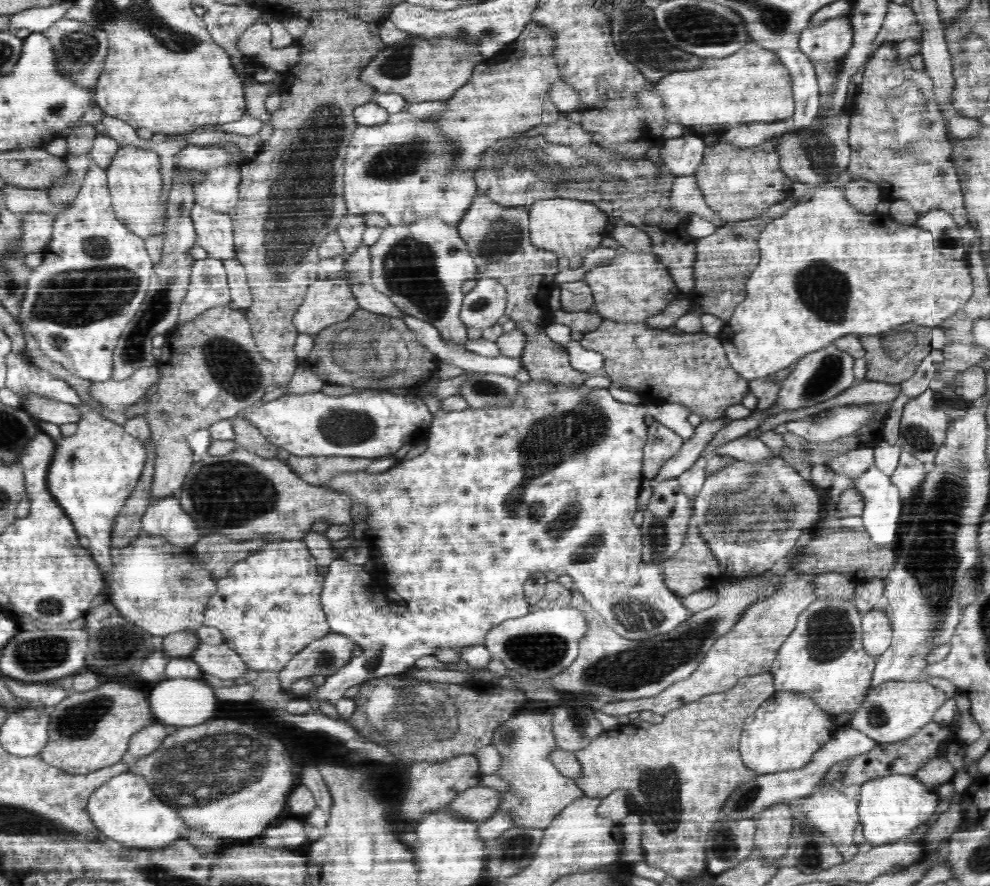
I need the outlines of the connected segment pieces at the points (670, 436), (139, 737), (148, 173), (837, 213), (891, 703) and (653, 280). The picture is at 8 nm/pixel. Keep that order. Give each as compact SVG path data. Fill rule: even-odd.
M658 420L650 422L643 448L643 477L651 481L683 445L683 438Z
M151 722L130 737L128 750L122 757L122 761L130 765L140 757L155 751L162 744L162 740L166 738L166 734L168 734L168 728L164 724Z
M133 146L120 147L106 168L115 217L142 240L154 234L162 237L166 228L166 203L162 201L163 169L158 153Z
M819 185L810 192L810 198L801 205L794 205L784 213L784 216L775 218L766 225L758 238L758 249L760 253L759 264L747 279L746 298L734 309L733 315L725 321L718 338L726 352L728 362L734 371L742 375L742 378L750 382L758 378L768 377L778 370L787 369L794 362L802 359L807 353L821 350L833 344L835 340L847 334L858 334L859 337L877 335L887 330L905 330L910 324L916 323L922 326L938 327L947 317L960 312L960 308L966 304L973 293L973 280L968 262L962 260L950 260L936 250L932 242L932 236L928 230L918 228L914 225L900 224L888 214L878 215L864 214L852 207L846 200L845 193L840 187ZM822 270L824 270L824 288L808 288L808 286L822 286Z
M927 680L882 682L867 694L857 712L853 713L851 726L878 743L901 741L903 738L912 737L923 726L932 722L934 713L945 700L944 692L930 685Z
M640 252L616 255L608 264L587 270L581 282L586 283L592 291L596 312L604 319L614 322L644 323L650 314L658 314L658 310L666 308L666 302L672 302L682 294L670 274L662 266L655 254Z

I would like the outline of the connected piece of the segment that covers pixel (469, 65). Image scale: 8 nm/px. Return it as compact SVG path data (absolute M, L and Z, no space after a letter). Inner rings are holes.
M408 35L404 40L394 45L387 45L376 54L360 74L361 82L369 83L376 92L394 92L403 96L407 102L424 102L428 100L447 100L456 90L464 86L472 76L475 66L482 63L482 55L477 49L474 38L414 38Z

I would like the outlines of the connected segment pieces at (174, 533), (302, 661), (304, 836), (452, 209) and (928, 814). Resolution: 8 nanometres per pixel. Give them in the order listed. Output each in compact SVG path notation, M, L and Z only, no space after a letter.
M176 494L148 505L141 520L141 527L142 535L158 535L180 548L190 548L202 537L194 518L182 509Z
M330 632L313 640L279 672L281 688L289 689L295 680L312 675L327 677L334 674L350 662L354 648L357 648L356 642L340 633Z
M286 815L286 820L282 824L272 824L266 830L264 844L270 848L284 848L284 846L300 846L308 842L308 834L305 830L306 822L302 817Z
M406 112L389 114L386 122L381 125L357 126L346 150L343 170L343 197L347 214L378 212L390 225L409 225L420 218L438 217L446 224L456 227L476 198L478 189L474 175L462 172L461 167L452 162L452 156L452 148L446 146L446 142L438 136L430 122L414 120Z
M891 774L861 784L857 815L866 846L902 841L902 838L920 833L936 818L940 799L927 785L912 775Z

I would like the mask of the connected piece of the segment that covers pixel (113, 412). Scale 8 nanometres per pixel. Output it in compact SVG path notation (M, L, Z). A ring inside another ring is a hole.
M148 366L136 370L130 378L122 381L107 379L106 381L94 381L87 388L87 393L94 401L98 401L104 410L101 415L107 420L124 426L130 419L127 411L139 402L161 380L161 371L157 366Z

